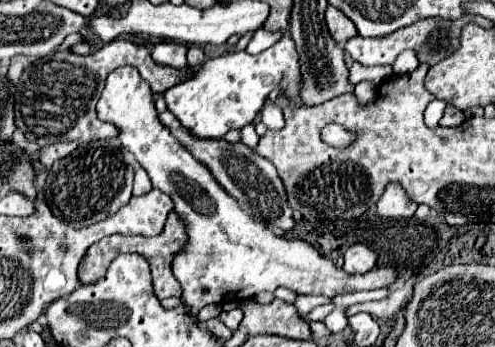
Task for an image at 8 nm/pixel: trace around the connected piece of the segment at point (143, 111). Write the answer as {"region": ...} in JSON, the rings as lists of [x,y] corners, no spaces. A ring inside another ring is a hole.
{"region":[[[121,66],[113,70],[107,76],[107,84],[103,88],[101,100],[97,102],[97,116],[103,122],[111,122],[119,130],[119,142],[125,150],[129,150],[139,164],[147,170],[153,188],[159,188],[161,192],[169,194],[177,214],[187,222],[187,236],[189,242],[185,250],[181,250],[173,260],[173,272],[179,280],[185,296],[185,304],[191,306],[195,312],[199,312],[207,304],[223,304],[223,302],[239,302],[245,298],[251,298],[259,292],[273,292],[277,286],[285,286],[297,294],[321,294],[321,296],[337,296],[337,294],[351,294],[359,290],[375,290],[375,288],[387,288],[399,278],[397,266],[379,266],[365,274],[347,274],[335,264],[321,256],[311,244],[303,240],[287,240],[281,236],[275,236],[263,222],[255,220],[247,210],[243,210],[211,176],[211,172],[191,156],[191,152],[175,140],[175,136],[169,132],[167,126],[161,124],[159,114],[155,110],[153,102],[153,90],[149,84],[141,78],[139,70],[133,66]]]}

